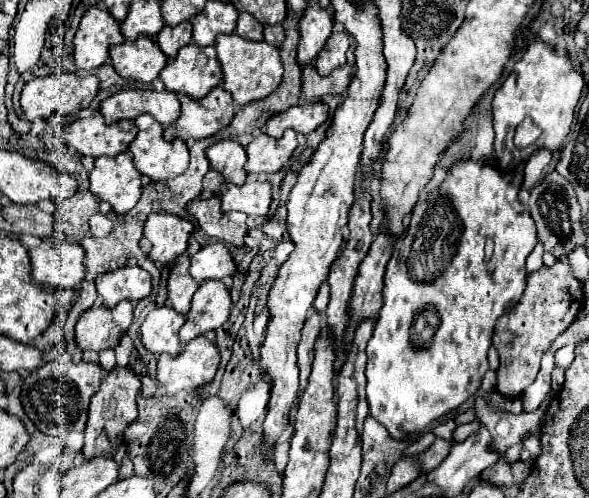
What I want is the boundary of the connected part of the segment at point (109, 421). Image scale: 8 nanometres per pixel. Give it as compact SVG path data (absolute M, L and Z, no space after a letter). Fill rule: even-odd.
M115 366L113 372L109 372L103 378L103 384L95 392L95 396L91 396L91 404L89 404L89 420L87 420L87 428L85 428L85 446L83 446L87 460L91 460L97 454L113 456L113 450L123 442L125 428L137 418L135 398L137 398L139 390L141 390L141 380L129 366L125 366L125 368Z

